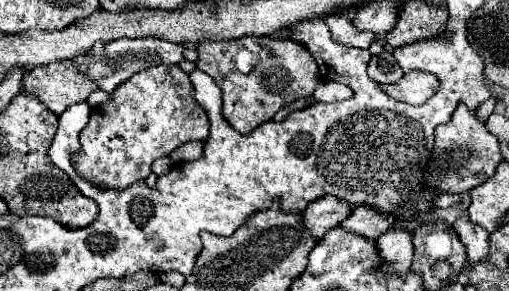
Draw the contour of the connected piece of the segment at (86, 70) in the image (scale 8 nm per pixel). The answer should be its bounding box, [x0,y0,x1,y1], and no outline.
[72,37,184,93]

